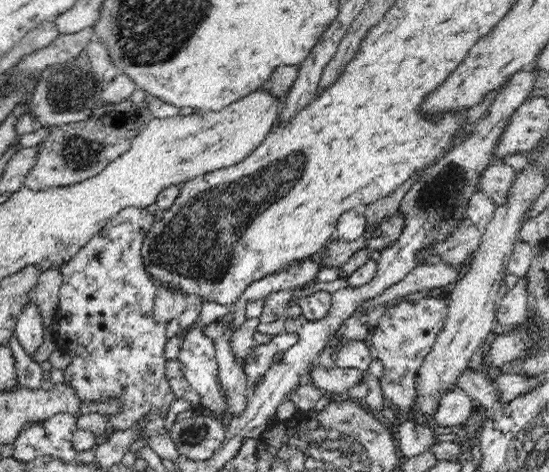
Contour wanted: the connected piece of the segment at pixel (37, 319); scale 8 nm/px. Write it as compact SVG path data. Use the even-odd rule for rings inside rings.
M35 304L25 306L21 313L16 322L16 338L25 353L33 358L43 342L46 326Z

